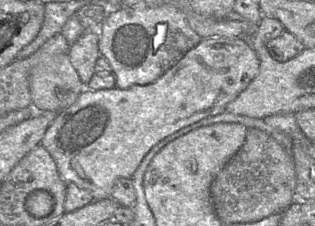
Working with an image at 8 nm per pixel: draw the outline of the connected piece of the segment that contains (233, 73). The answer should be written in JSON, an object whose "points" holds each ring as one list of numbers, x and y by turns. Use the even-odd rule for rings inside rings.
{"points":[[246,36,201,39,177,64,147,85,100,90,84,87,74,104,57,113,41,142,54,159,63,181,89,190,95,200,110,197,115,181,119,178,132,178,153,146,186,126,225,112,227,104,233,101,259,72,260,60,244,37]]}

